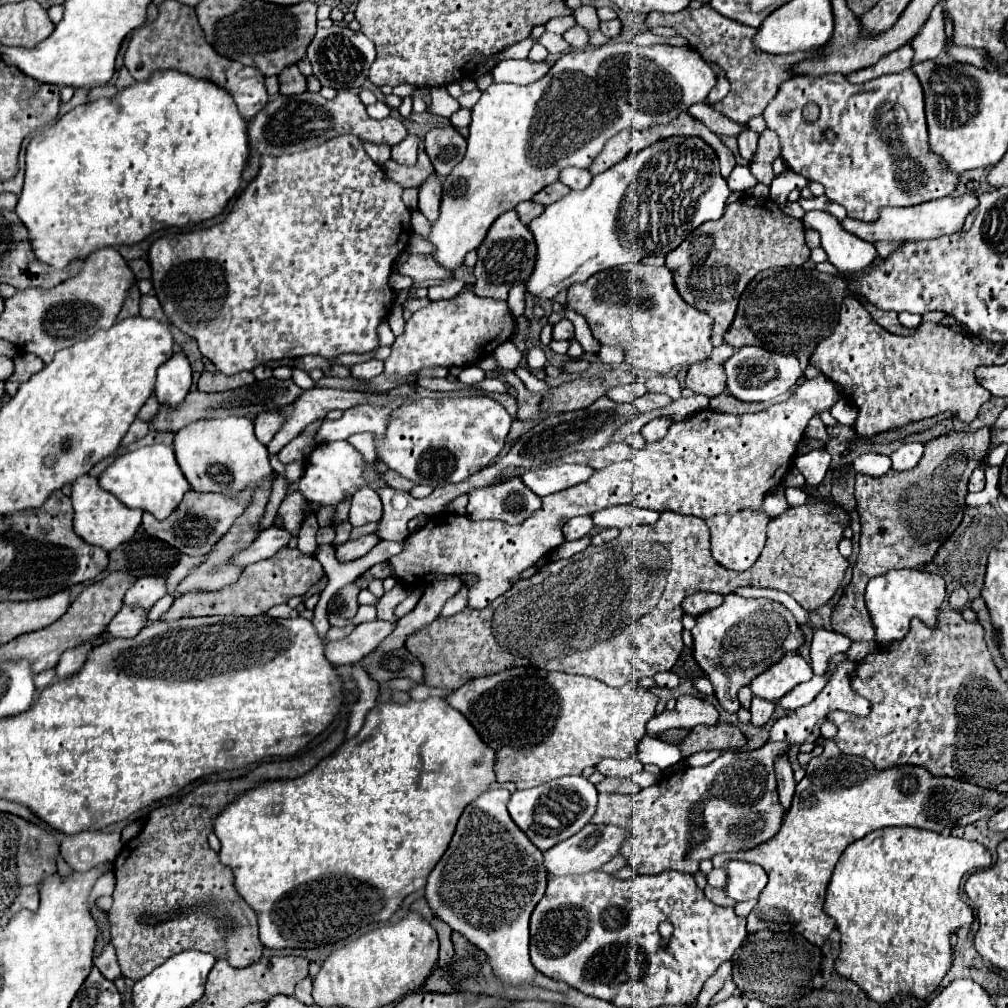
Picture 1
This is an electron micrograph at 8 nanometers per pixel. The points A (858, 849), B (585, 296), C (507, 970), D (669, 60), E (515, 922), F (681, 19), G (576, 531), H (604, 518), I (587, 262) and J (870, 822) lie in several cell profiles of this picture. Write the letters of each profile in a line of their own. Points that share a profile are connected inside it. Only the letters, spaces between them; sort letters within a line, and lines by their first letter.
A
B
C E
D
F
G
H
I
J

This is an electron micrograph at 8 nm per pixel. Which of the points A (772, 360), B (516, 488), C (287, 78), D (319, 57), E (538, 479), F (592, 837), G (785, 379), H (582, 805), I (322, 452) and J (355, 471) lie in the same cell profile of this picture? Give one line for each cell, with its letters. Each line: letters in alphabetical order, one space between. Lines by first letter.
A G
B
C
D
E
F
H
I J

